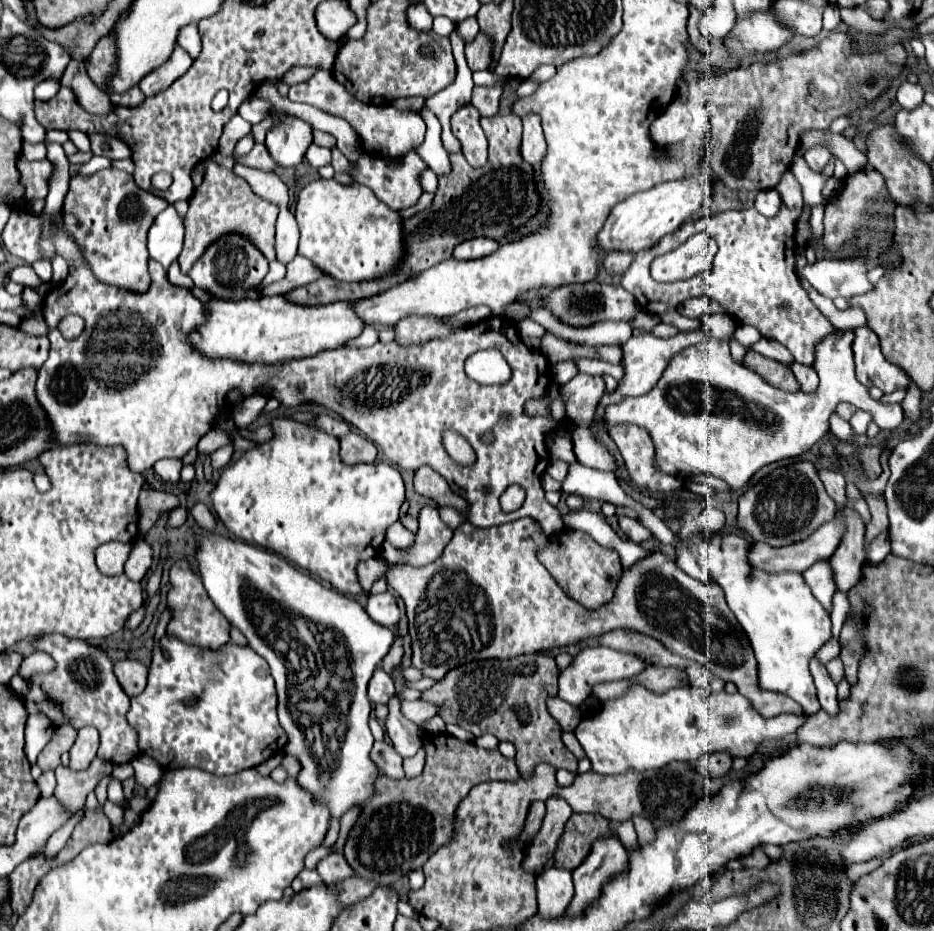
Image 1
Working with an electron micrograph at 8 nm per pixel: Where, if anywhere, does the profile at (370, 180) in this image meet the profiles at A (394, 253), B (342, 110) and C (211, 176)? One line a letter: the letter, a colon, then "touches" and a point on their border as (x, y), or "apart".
A: touches (376, 195)
B: touches (374, 155)
C: apart

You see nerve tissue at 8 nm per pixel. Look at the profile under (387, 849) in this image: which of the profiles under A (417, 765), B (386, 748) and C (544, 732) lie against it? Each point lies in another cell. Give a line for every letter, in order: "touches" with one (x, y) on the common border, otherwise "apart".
A: touches (423, 768)
B: touches (393, 778)
C: touches (517, 767)

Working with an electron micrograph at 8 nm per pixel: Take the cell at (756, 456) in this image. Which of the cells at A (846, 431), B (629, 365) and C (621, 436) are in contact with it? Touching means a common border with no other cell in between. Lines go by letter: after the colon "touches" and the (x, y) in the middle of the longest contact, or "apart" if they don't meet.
A: touches (830, 421)
B: touches (658, 377)
C: touches (653, 449)

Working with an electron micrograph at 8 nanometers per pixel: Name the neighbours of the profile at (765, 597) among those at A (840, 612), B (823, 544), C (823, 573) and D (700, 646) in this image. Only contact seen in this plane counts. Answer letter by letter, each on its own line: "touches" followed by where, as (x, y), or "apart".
A: touches (830, 626)
B: touches (764, 569)
C: touches (814, 595)
D: touches (753, 651)

